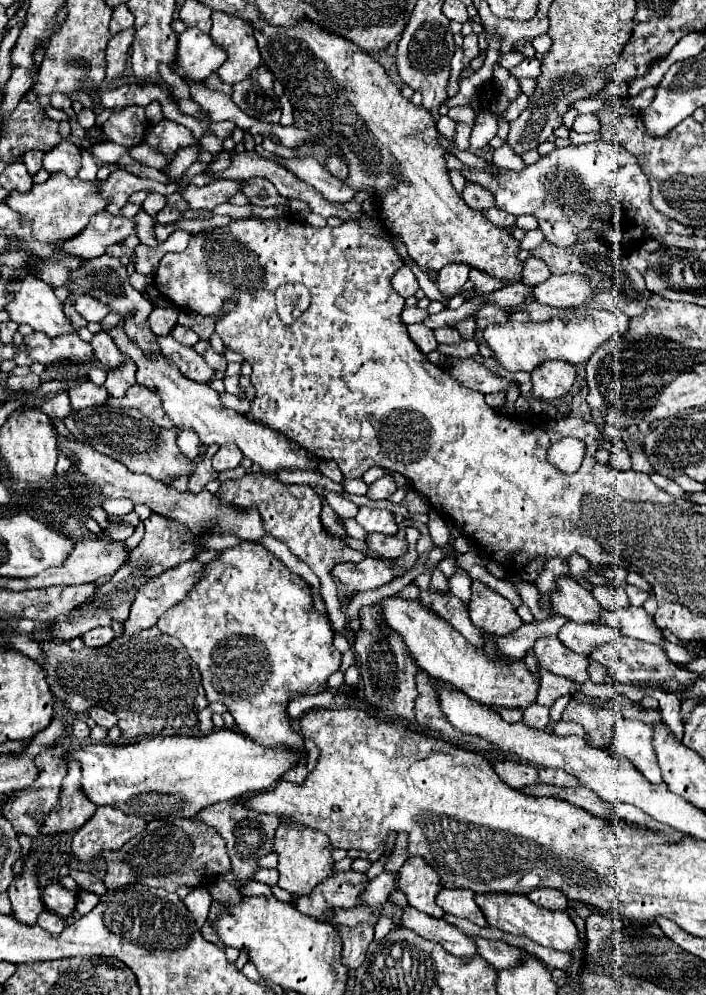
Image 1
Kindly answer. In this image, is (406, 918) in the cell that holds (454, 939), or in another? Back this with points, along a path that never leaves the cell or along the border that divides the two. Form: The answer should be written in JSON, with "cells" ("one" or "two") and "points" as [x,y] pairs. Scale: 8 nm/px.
{"cells":"one","points":[[431,927]]}

